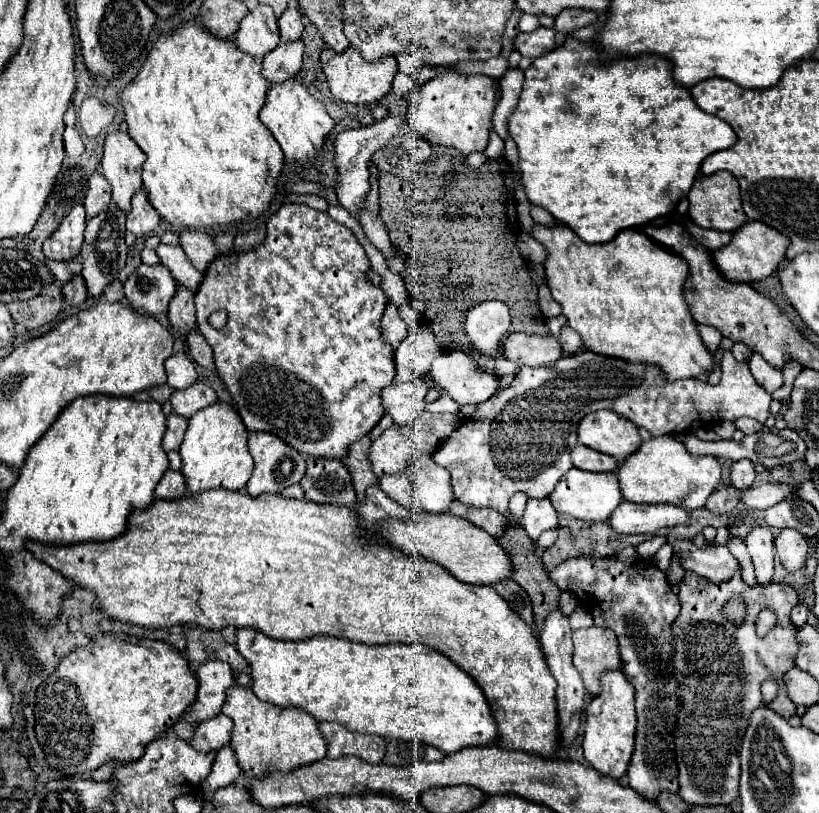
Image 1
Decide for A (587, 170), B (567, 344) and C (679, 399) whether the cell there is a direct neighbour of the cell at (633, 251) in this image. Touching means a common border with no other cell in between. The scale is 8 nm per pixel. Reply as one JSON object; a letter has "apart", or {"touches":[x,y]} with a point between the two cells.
{"A":{"touches":[594,242]},"B":{"touches":[578,334]},"C":{"touches":[639,363]}}

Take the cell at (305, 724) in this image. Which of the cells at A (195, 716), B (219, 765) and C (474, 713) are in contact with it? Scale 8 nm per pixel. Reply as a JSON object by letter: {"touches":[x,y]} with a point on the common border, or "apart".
{"A":{"touches":[224,697]},"B":{"touches":[235,758]},"C":{"touches":[283,707]}}

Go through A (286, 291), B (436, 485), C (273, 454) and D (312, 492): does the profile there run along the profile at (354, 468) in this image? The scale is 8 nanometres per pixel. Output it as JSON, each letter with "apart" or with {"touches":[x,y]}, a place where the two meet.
{"A":{"touches":[353,444]},"B":"apart","C":"apart","D":{"touches":[351,480]}}

